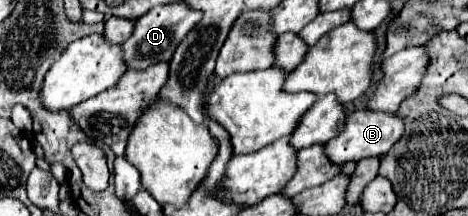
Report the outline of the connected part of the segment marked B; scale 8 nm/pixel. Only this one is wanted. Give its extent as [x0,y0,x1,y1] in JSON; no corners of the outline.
[323,109,403,165]

